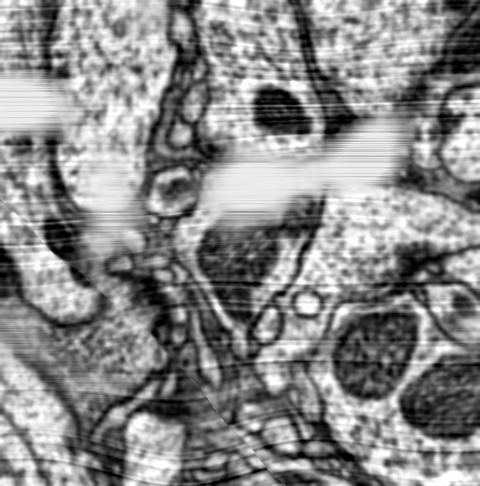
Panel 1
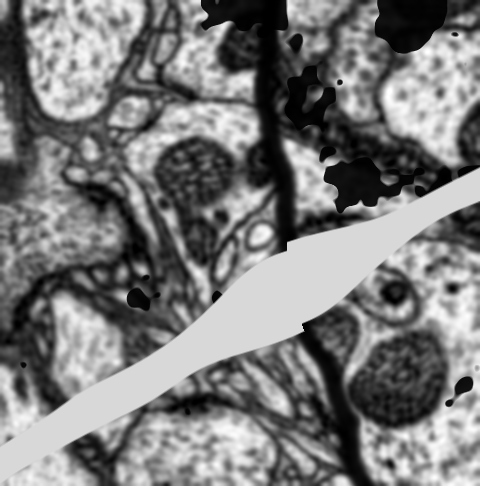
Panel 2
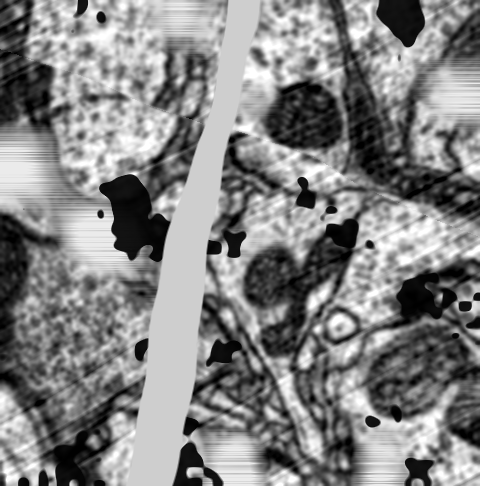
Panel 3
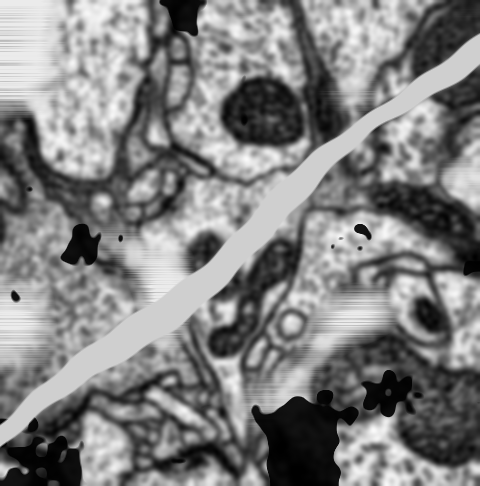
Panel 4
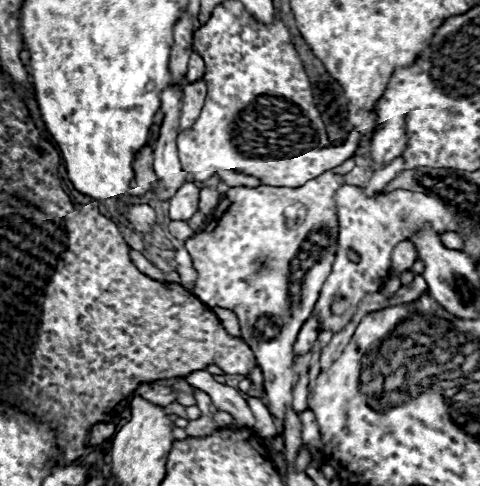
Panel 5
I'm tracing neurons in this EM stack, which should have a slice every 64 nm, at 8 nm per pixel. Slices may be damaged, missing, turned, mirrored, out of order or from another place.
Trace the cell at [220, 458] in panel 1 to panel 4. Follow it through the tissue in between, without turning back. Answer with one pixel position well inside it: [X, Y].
[170, 446]

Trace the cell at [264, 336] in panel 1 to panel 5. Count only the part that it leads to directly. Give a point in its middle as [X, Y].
[308, 335]

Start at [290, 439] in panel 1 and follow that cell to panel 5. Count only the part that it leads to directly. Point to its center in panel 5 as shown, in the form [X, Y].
[278, 244]

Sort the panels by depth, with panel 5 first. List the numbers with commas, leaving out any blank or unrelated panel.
5, 4, 3, 2, 1

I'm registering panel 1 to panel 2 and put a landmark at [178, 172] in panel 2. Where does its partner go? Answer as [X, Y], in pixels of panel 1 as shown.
[223, 256]

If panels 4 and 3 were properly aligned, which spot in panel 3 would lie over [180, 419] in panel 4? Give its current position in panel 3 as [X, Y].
[245, 422]

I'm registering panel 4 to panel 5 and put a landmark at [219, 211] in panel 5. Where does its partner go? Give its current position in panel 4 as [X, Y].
[177, 200]

